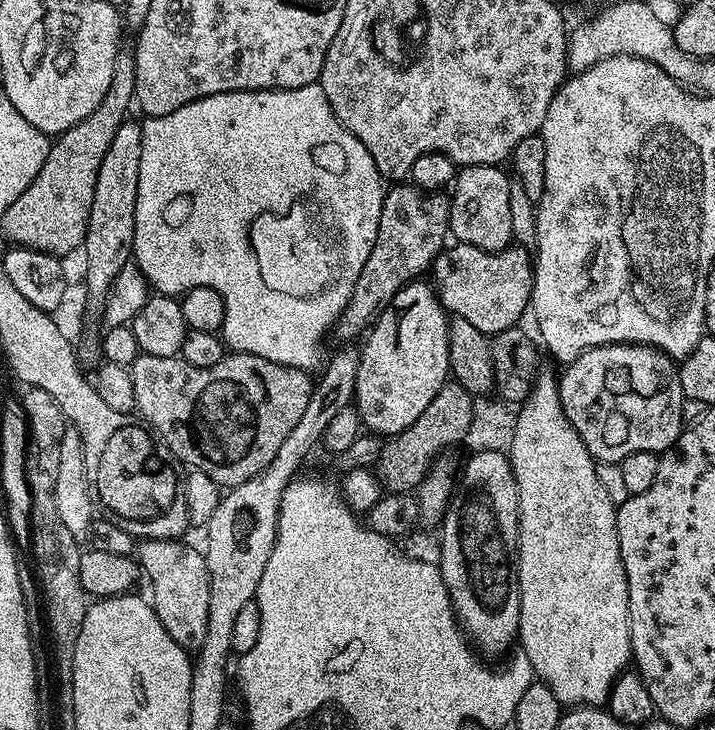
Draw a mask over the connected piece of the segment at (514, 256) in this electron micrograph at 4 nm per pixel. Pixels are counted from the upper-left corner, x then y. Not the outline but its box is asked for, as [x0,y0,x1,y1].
[430,242,534,338]

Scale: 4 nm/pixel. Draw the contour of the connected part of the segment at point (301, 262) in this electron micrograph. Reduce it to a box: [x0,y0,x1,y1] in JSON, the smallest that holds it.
[132,83,386,370]

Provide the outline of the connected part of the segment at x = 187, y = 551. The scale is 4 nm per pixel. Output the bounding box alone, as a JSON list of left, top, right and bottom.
[135,540,210,650]

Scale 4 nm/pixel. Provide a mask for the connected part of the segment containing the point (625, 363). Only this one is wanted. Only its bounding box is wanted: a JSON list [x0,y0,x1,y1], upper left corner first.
[559,344,686,464]

